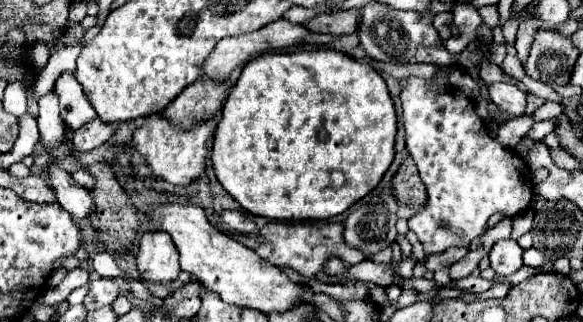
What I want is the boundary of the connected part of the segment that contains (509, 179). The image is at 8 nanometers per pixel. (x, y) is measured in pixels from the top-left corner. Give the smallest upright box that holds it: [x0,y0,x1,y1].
[402,78,534,254]

